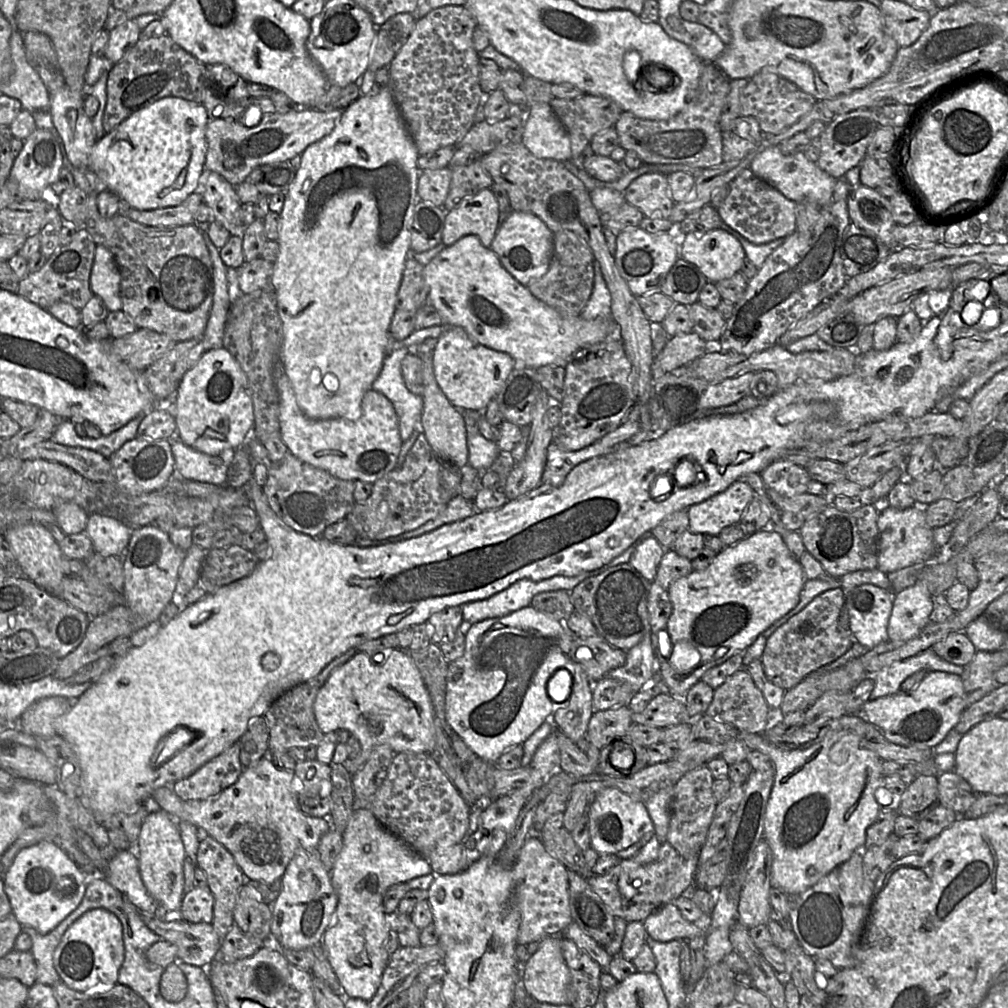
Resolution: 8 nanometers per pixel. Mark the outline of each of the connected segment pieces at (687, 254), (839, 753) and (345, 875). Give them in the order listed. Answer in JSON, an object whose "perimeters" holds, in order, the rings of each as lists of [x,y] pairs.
{"perimeters":[[[[721,228],[682,235],[680,257],[694,264],[707,281],[714,283],[740,272],[746,259],[740,242]]],[[[845,730],[828,731],[818,741],[809,742],[803,747],[791,750],[783,750],[776,747],[763,736],[763,733],[741,733],[739,739],[744,744],[746,744],[751,751],[759,751],[763,754],[766,754],[773,761],[775,779],[766,807],[763,836],[763,839],[767,841],[773,854],[771,887],[782,890],[789,897],[802,893],[816,884],[820,879],[830,873],[837,866],[849,860],[854,853],[862,851],[866,841],[867,829],[875,822],[881,809],[876,799],[876,790],[881,783],[881,779],[884,777],[884,774],[882,773],[883,760],[880,759],[875,752],[862,747],[861,738],[858,735]]],[[[366,808],[354,809],[345,831],[342,833],[342,842],[341,852],[331,870],[331,882],[337,895],[337,905],[323,934],[322,943],[342,987],[342,995],[345,998],[361,998],[370,1002],[390,960],[385,947],[387,914],[383,908],[383,897],[393,884],[426,875],[432,872],[432,868],[426,857],[386,829]]]]}

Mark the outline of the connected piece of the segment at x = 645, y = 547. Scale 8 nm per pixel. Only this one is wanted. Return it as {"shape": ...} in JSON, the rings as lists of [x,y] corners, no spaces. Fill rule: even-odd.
{"shape":[[[651,534],[638,541],[629,563],[650,582],[655,580],[665,548]]]}

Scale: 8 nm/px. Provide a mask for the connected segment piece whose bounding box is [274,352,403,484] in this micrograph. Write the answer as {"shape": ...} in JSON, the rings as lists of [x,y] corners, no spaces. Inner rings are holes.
{"shape":[[[280,352],[280,361],[276,363],[276,369],[274,369],[274,379],[276,383],[276,387],[279,393],[279,421],[280,421],[280,433],[282,440],[284,444],[287,446],[289,451],[298,459],[301,461],[310,464],[313,467],[322,469],[326,472],[328,472],[331,476],[341,479],[341,480],[347,480],[347,481],[363,481],[367,483],[375,483],[378,479],[384,477],[387,473],[389,473],[395,466],[398,460],[398,455],[400,453],[403,441],[401,439],[400,435],[400,428],[399,428],[399,422],[398,417],[396,414],[396,411],[394,409],[393,404],[391,401],[382,393],[374,390],[373,388],[369,389],[363,396],[361,407],[362,407],[362,415],[358,420],[349,420],[346,418],[332,418],[332,419],[325,419],[325,420],[314,420],[309,417],[307,417],[304,412],[300,409],[294,390],[292,388],[291,382],[285,372],[283,363],[281,361],[281,352]]]}

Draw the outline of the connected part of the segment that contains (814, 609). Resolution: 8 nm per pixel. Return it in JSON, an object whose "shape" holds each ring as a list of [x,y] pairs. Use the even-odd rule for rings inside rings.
{"shape":[[[840,587],[825,591],[767,639],[761,661],[765,675],[772,683],[787,691],[811,672],[834,662],[851,648],[855,641],[852,632],[843,630],[839,625],[844,604],[845,593]]]}

